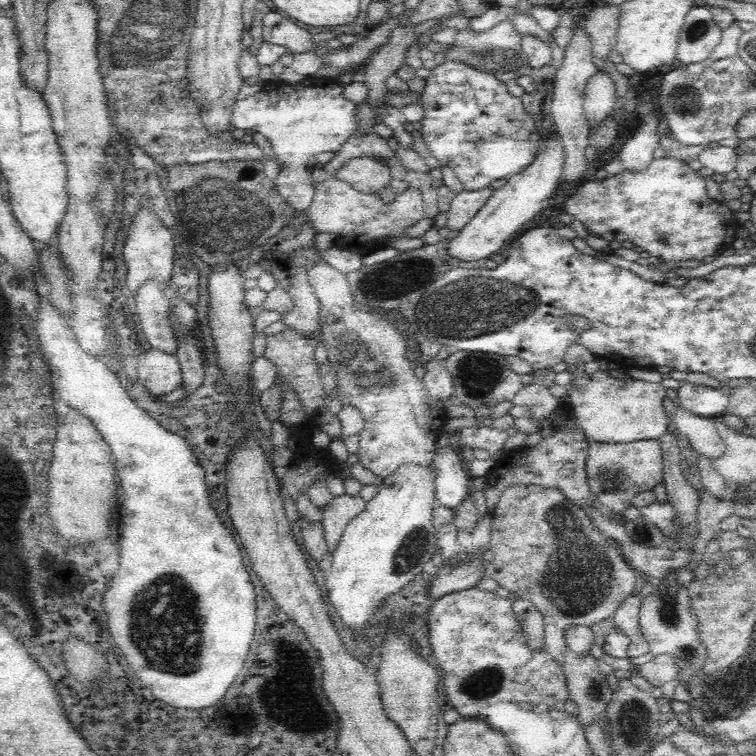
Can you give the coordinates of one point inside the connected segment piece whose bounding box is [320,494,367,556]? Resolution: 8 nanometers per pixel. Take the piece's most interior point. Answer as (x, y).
(341, 510)

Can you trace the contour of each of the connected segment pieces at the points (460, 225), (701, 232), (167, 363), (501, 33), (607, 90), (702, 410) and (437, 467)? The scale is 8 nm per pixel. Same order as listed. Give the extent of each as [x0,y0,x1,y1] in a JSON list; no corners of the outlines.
[[447,186,494,233],[560,157,742,262],[137,349,182,396],[434,18,530,82],[583,68,617,130],[676,383,729,421],[433,443,472,510]]

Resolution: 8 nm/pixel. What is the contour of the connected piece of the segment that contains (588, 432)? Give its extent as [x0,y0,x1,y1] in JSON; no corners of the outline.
[565,370,670,444]

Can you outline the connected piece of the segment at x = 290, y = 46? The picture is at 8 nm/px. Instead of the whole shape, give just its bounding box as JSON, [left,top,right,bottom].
[262,10,316,53]

